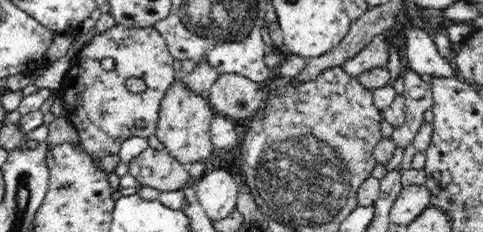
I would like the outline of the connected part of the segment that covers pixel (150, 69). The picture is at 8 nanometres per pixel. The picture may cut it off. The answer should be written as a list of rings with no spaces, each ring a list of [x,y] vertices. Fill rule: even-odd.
[[[117,25],[85,43],[63,78],[60,98],[64,101],[67,119],[71,119],[79,131],[81,147],[87,153],[108,158],[129,136],[155,134],[163,98],[178,76],[173,64],[174,56],[154,27],[129,31]],[[103,58],[113,58],[115,67],[112,70],[102,68]],[[129,78],[143,78],[148,87],[139,94],[133,94],[126,86]],[[139,122],[143,122],[143,126],[137,126]]]

